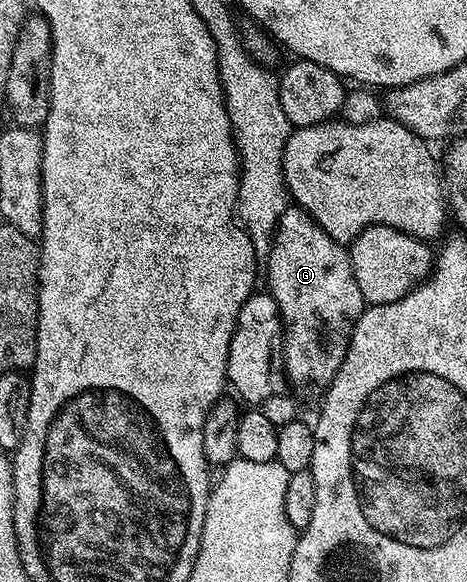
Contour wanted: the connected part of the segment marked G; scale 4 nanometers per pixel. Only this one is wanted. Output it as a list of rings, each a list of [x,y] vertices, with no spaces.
[[[291,204],[273,234],[267,265],[267,290],[281,313],[284,373],[297,386],[328,387],[347,356],[355,324],[367,308],[355,284],[349,251],[327,236],[308,212]]]

